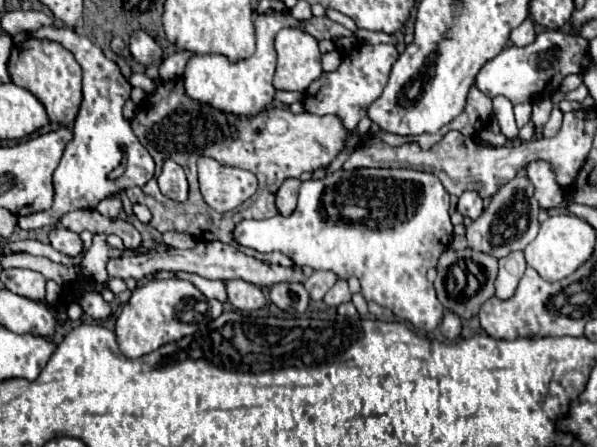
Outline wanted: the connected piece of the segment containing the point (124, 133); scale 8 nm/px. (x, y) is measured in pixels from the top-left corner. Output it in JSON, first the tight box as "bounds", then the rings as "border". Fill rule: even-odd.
{"bounds":[16,27,155,229],"border":[[[42,27],[34,33],[38,39],[52,39],[64,45],[70,53],[74,53],[76,61],[84,69],[84,101],[80,105],[80,113],[74,123],[74,139],[66,147],[60,165],[54,171],[54,203],[50,211],[32,213],[26,217],[18,217],[16,225],[20,229],[38,229],[44,225],[56,225],[64,213],[76,209],[96,209],[96,205],[108,197],[112,191],[120,191],[126,187],[142,187],[155,175],[154,159],[150,153],[140,145],[136,135],[132,133],[130,121],[122,115],[124,103],[130,99],[130,83],[120,73],[118,65],[104,57],[104,53],[84,35],[78,35],[66,27]],[[128,159],[126,173],[110,181],[108,173]]]}

